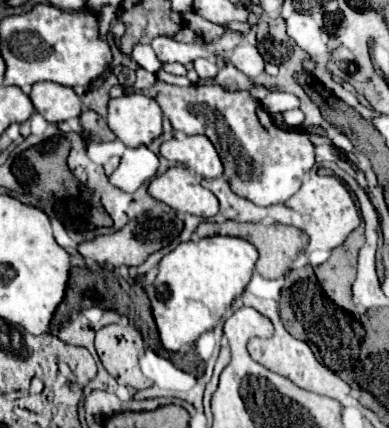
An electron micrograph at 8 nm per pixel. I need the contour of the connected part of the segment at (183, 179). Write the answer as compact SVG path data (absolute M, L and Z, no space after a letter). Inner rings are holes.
M174 166L168 168L162 176L156 176L150 180L148 186L148 194L164 204L168 204L172 210L176 212L184 212L184 214L194 214L194 216L202 216L202 218L212 218L218 214L218 198L202 186L202 178L192 174L190 170L182 168L182 166Z

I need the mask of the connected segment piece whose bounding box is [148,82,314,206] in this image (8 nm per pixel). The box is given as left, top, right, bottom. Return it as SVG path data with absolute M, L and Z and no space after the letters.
M156 82L148 94L158 102L162 108L162 114L172 122L176 130L182 130L186 134L204 134L210 138L214 148L218 150L224 174L228 180L232 180L232 190L238 196L244 196L260 206L272 206L288 200L292 194L298 192L304 174L314 166L314 146L308 140L308 136L300 130L282 130L278 128L270 114L264 112L258 100L250 98L250 92L228 92L218 84L194 84L194 86L174 86L166 82Z

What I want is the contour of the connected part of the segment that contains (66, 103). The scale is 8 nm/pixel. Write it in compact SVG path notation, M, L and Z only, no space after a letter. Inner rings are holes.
M54 82L34 84L30 100L36 112L42 114L50 124L60 124L64 120L80 116L80 98L76 92Z

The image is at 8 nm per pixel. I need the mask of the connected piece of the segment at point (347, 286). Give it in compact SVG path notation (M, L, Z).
M360 224L360 228L356 228L352 236L348 236L348 240L340 248L336 248L324 264L314 268L316 278L322 290L328 294L328 298L348 312L354 312L352 282L356 278L356 260L362 246L364 246L364 224Z

